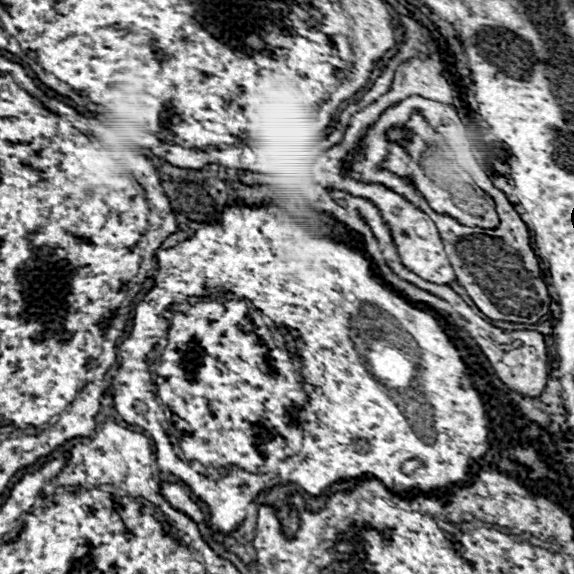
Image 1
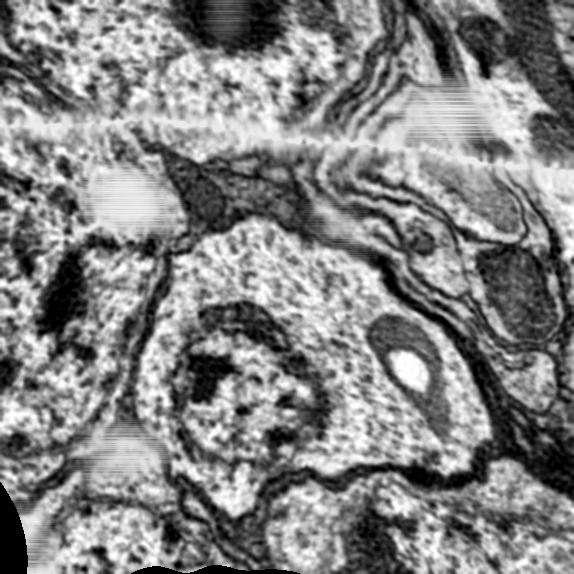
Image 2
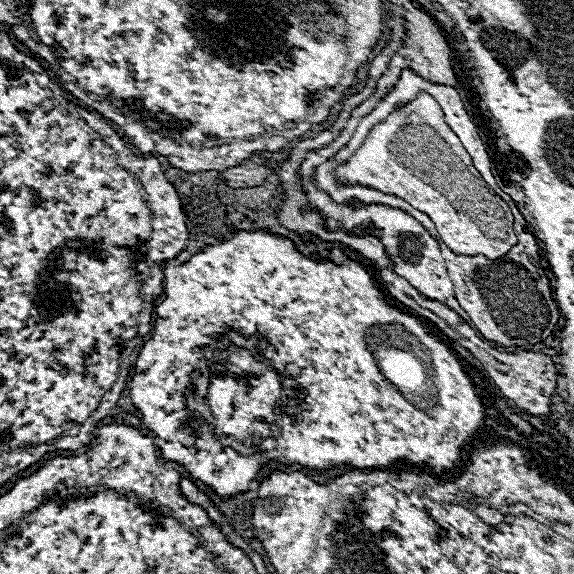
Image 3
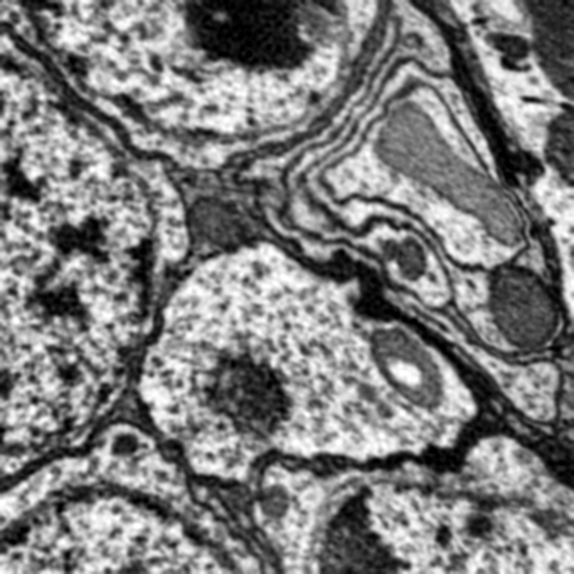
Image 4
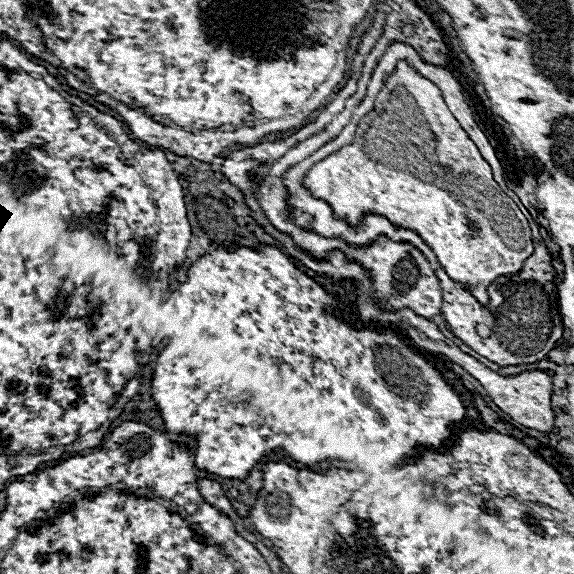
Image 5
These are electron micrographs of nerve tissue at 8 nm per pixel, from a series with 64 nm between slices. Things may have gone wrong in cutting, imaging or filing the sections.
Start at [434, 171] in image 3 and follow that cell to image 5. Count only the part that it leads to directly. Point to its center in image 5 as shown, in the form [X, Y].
[413, 139]

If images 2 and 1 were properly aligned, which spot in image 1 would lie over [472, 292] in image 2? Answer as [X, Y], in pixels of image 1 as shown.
[457, 284]

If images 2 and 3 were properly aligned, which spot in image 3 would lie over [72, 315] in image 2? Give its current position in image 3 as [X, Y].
[63, 314]

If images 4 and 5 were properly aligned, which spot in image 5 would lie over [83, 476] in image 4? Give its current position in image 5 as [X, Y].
[92, 475]

